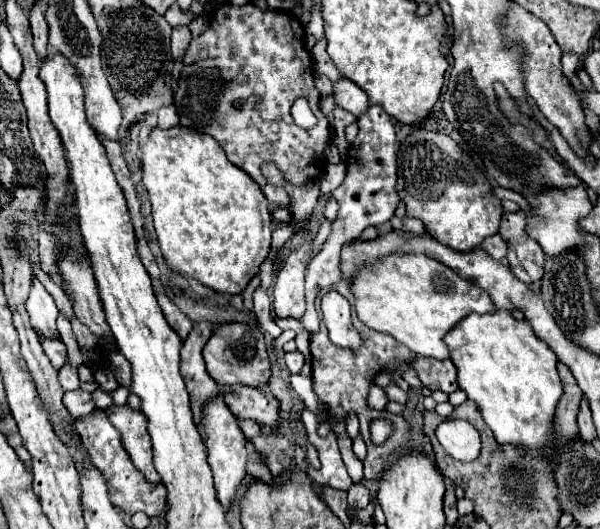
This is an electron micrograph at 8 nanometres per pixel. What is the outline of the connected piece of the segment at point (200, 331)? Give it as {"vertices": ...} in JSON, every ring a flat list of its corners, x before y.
{"vertices":[[196,322,180,350,180,372,190,392,196,424,200,424,204,402,218,396,218,384,208,376,202,358,202,346,206,344,206,338,210,338,210,332,214,332,212,322]]}

